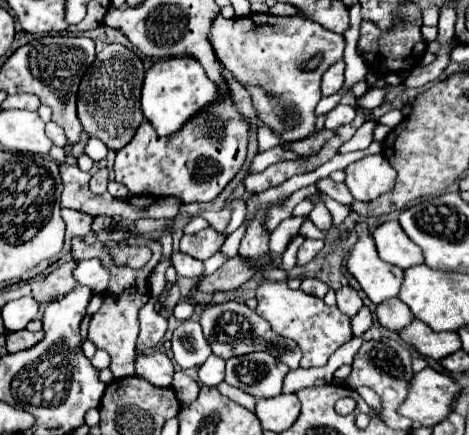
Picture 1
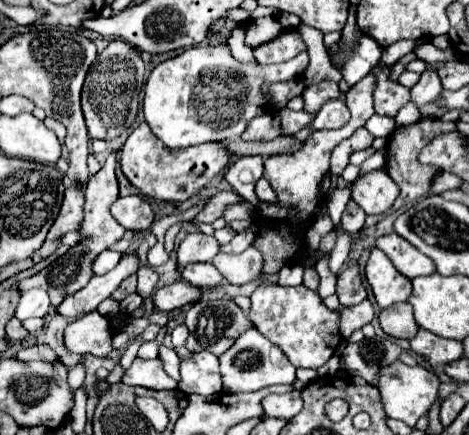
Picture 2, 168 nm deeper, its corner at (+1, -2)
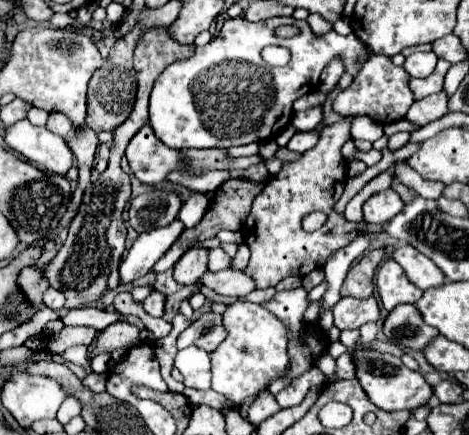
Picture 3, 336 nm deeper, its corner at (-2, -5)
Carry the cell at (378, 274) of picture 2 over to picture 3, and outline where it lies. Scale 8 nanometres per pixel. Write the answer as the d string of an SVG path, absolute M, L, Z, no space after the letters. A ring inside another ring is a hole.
M388 259L378 269L376 287L386 311L392 311L396 305L402 303L416 303L422 295L422 289L408 281L402 267L394 259Z

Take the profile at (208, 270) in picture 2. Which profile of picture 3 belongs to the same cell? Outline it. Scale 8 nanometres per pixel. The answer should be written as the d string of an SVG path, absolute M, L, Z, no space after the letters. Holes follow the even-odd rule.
M230 267L222 269L218 273L208 271L202 277L202 283L220 295L230 295L236 299L242 299L256 289L256 283L252 283L250 275L246 275L244 271L234 271Z

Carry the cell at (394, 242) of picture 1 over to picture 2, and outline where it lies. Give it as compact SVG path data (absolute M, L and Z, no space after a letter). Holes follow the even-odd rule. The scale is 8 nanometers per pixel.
M395 232L377 238L375 246L383 250L393 262L393 266L407 278L435 272L433 262L423 252L417 252L417 248L413 248L411 244L405 244L405 240L401 240L401 236L397 236Z

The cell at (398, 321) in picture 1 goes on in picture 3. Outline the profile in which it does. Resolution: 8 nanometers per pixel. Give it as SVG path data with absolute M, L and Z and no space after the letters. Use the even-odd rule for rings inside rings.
M400 305L388 313L384 321L384 335L390 343L414 351L424 351L424 347L438 335L438 331L422 321L422 315L414 305Z

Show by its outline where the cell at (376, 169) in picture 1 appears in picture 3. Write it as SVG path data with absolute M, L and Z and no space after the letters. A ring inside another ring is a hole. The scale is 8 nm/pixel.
M386 189L382 193L372 195L364 203L364 221L374 223L374 225L384 225L392 221L402 211L402 207L404 203L400 195L394 189Z

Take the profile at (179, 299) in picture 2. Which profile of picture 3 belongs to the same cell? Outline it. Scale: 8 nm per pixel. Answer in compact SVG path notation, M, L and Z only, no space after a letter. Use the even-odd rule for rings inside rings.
M152 291L144 301L142 301L142 307L146 313L150 313L152 317L162 317L164 313L164 295L158 293L158 291Z

